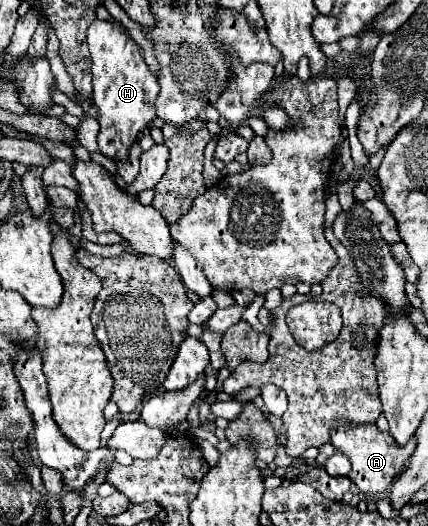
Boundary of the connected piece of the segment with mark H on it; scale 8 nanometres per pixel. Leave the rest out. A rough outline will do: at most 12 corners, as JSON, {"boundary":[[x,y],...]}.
{"boundary":[[117,20],[87,30],[99,150],[125,158],[159,78]]}

